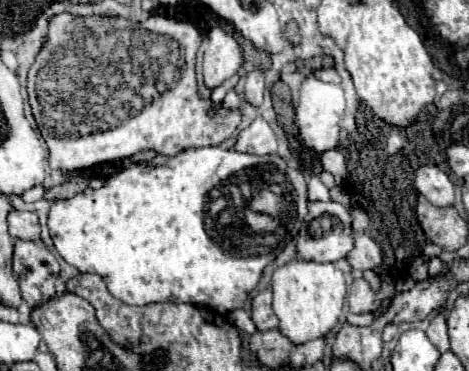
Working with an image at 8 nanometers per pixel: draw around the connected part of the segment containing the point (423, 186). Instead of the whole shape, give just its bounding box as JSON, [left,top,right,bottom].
[415,164,453,206]

